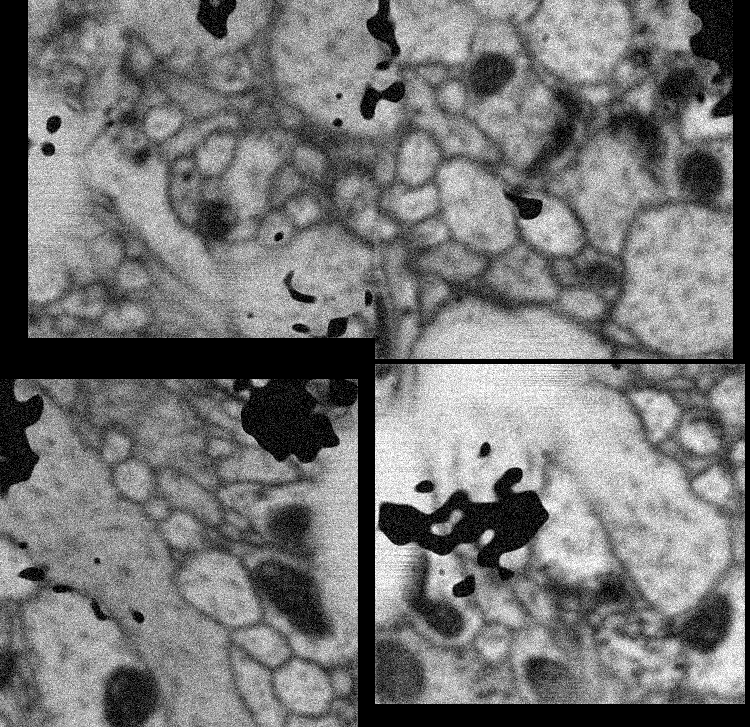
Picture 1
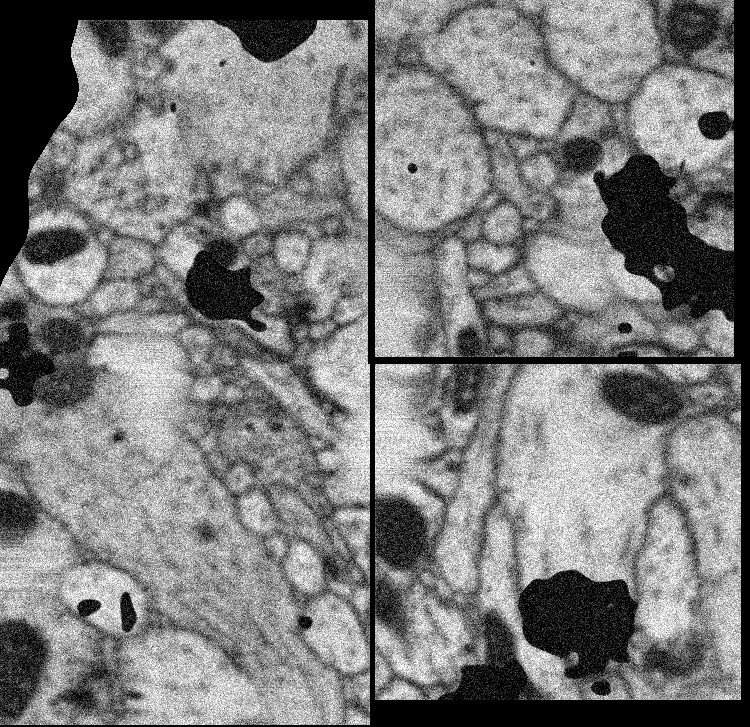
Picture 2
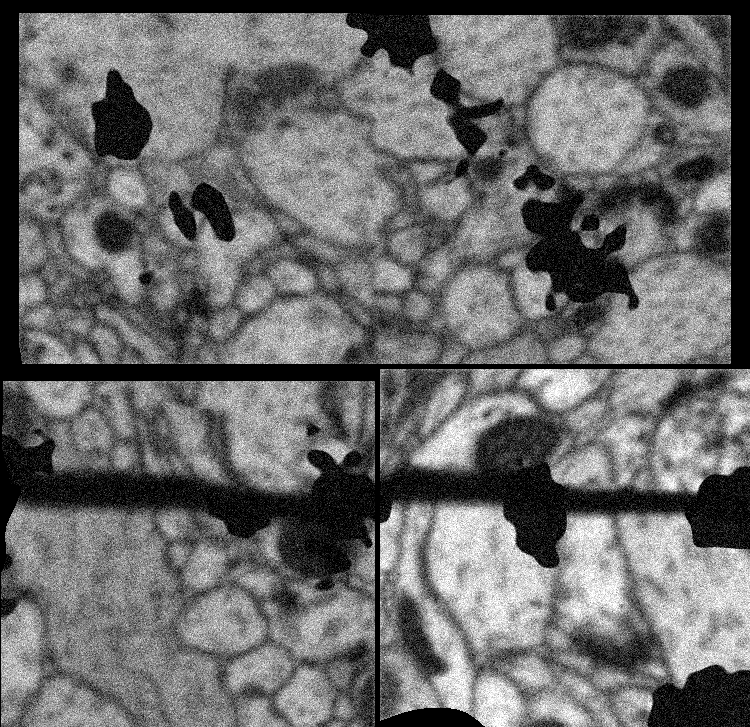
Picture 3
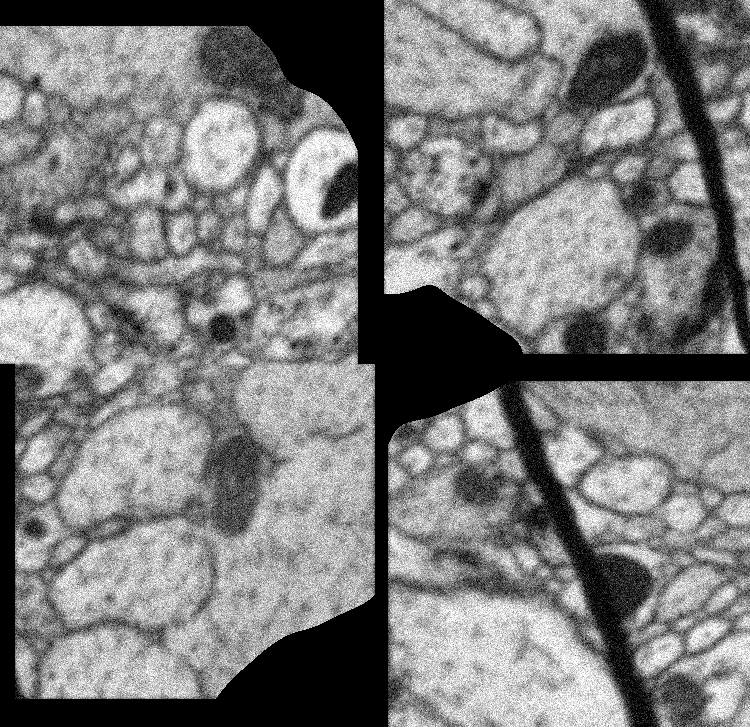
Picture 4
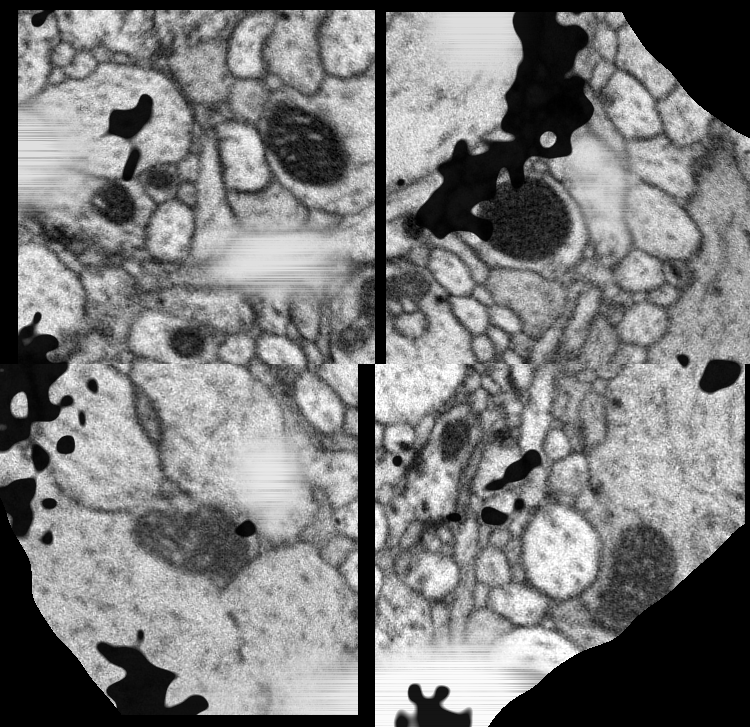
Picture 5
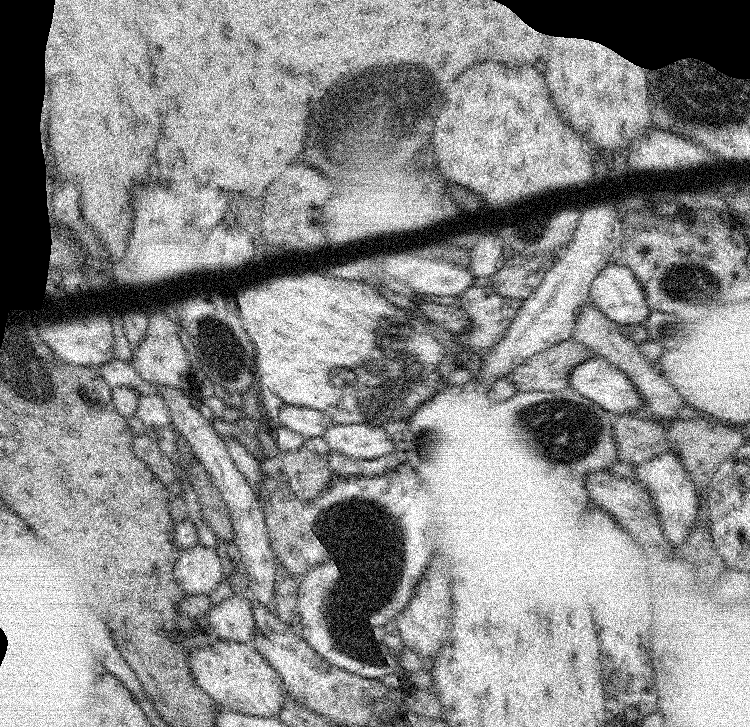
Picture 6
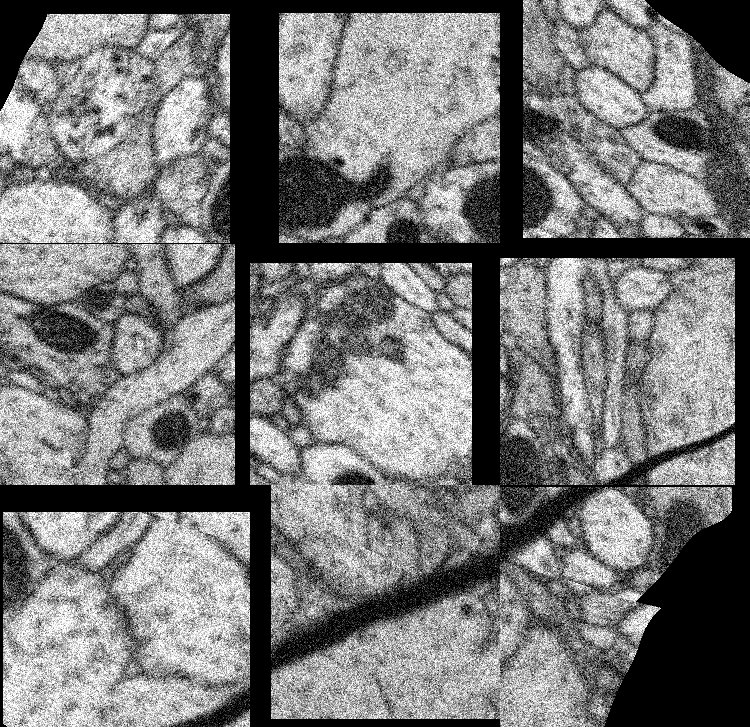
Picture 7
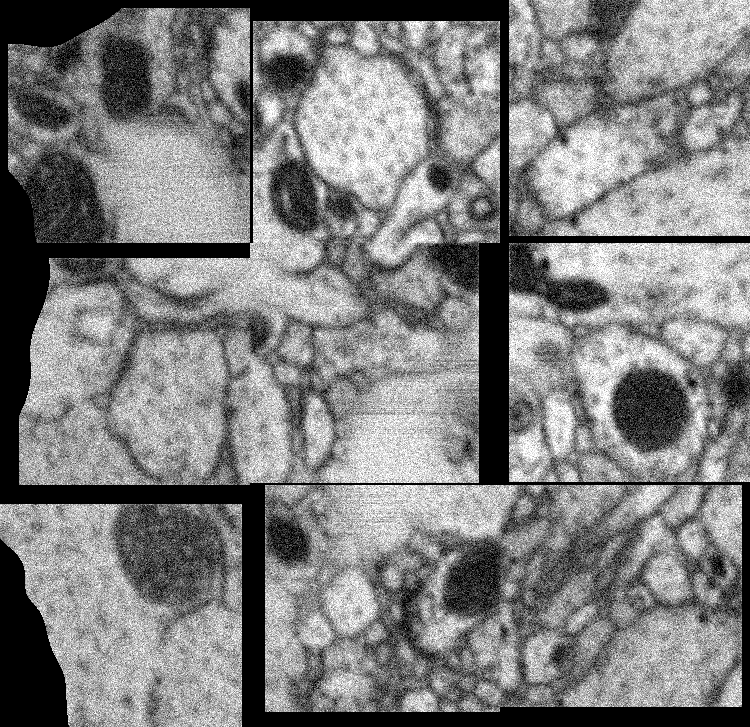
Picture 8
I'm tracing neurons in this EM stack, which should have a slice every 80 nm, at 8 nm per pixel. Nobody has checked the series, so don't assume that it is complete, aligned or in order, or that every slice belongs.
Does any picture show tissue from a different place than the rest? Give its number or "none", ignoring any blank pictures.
none

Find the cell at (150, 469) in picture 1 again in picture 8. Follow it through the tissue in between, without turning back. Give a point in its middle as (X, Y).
(666, 575)

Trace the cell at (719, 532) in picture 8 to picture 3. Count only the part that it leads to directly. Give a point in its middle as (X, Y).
(226, 619)

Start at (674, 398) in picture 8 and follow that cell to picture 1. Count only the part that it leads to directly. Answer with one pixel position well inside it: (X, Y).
(299, 518)

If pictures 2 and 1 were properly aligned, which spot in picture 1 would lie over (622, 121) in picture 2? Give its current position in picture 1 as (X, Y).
(522, 39)

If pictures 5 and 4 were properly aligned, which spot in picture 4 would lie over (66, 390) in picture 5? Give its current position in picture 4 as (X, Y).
(98, 596)

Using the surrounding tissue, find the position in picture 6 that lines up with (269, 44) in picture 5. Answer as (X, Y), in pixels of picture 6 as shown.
(661, 503)

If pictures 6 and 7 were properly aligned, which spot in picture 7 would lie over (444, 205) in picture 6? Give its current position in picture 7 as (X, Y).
(296, 544)

